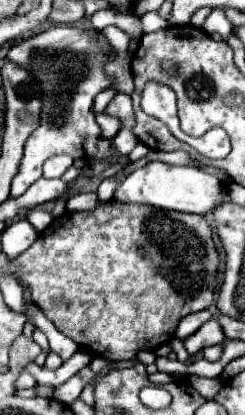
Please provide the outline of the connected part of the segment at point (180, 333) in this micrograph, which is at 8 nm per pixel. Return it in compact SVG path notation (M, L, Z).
M200 310L200 312L192 312L188 316L184 316L176 328L176 338L184 340L188 338L190 334L194 334L204 322L208 322L212 318L212 314L208 310Z

